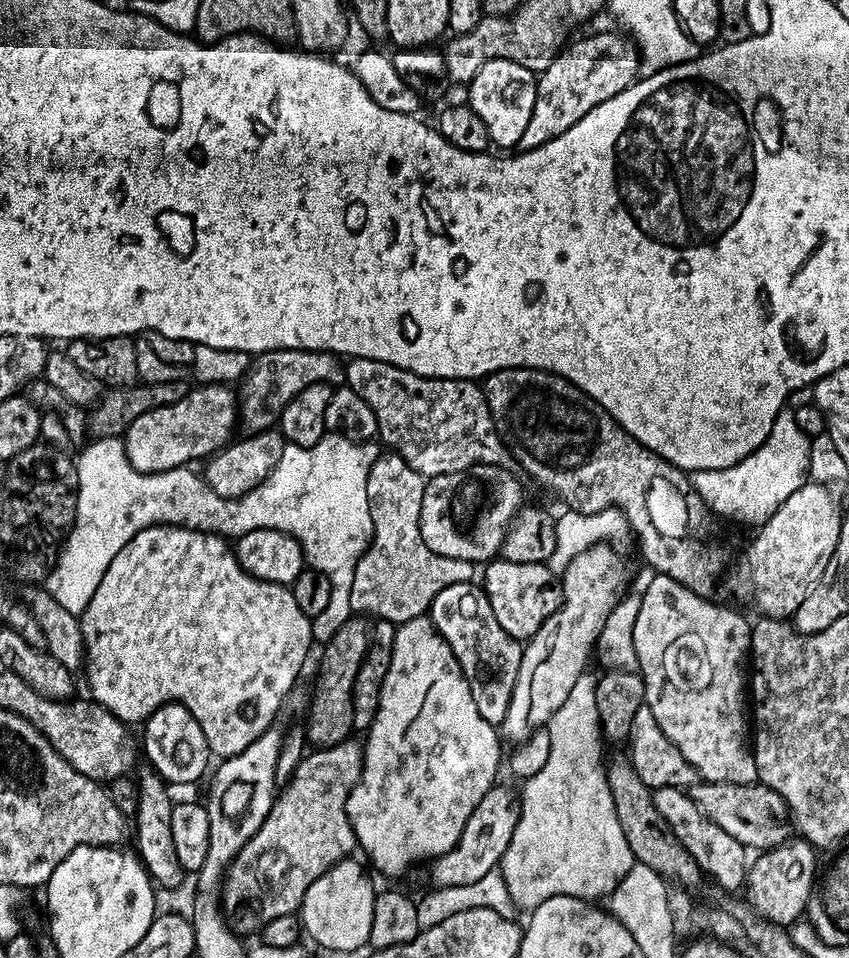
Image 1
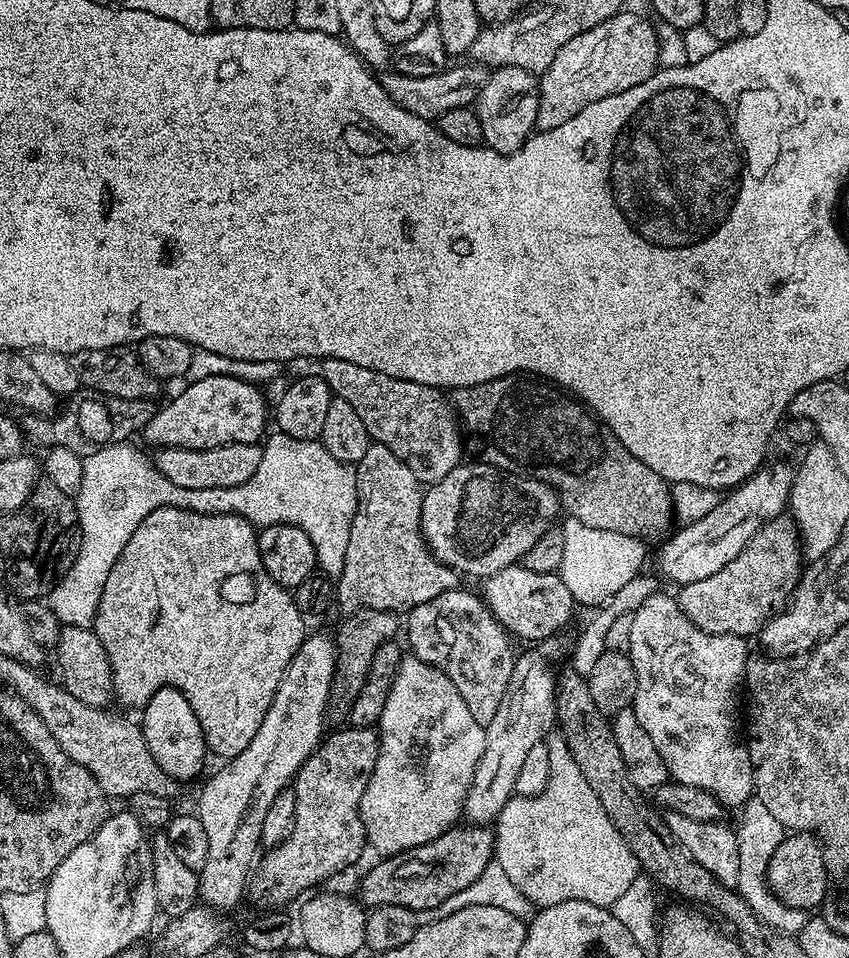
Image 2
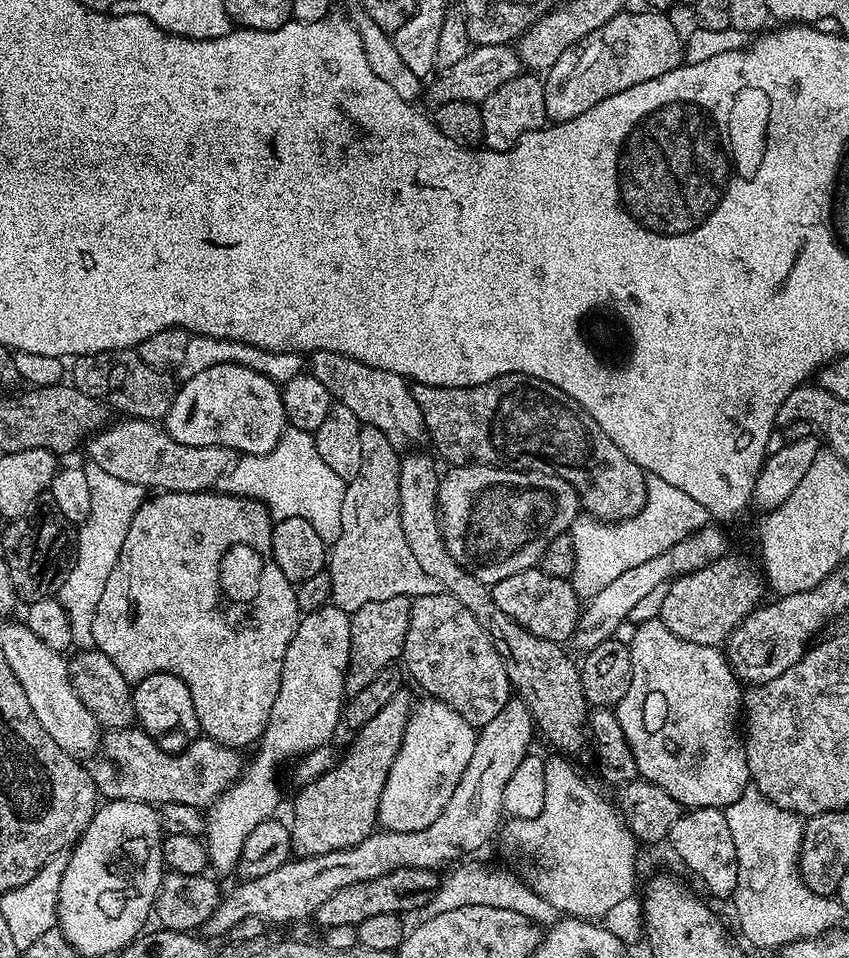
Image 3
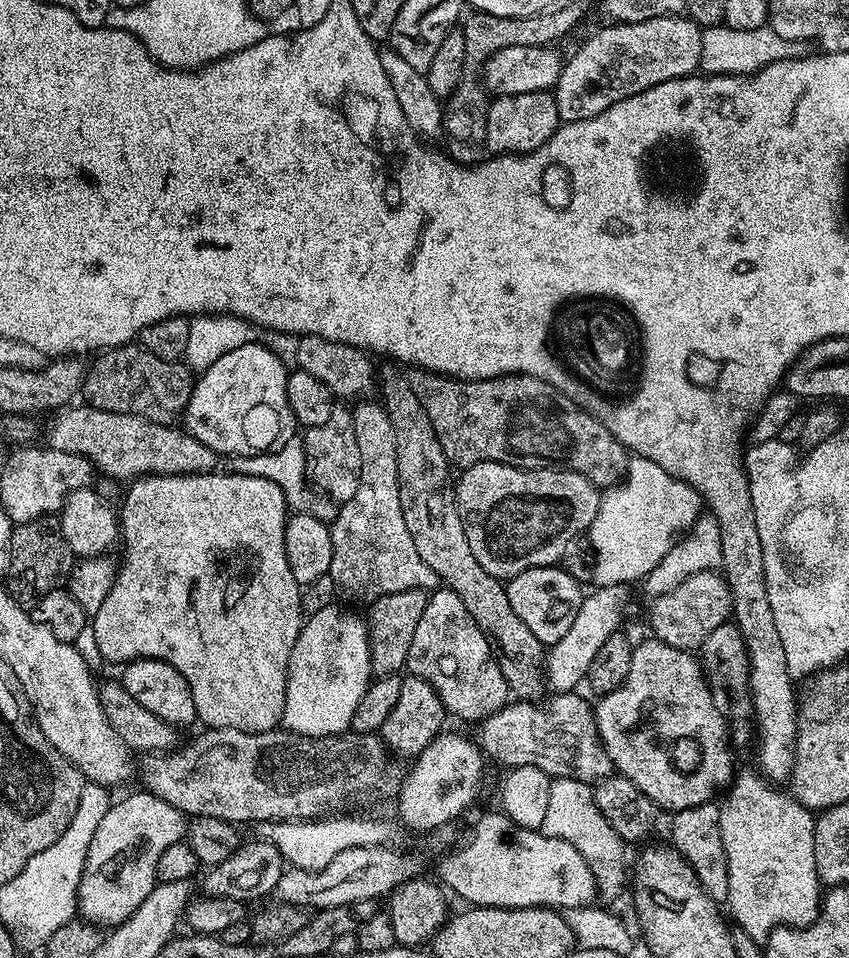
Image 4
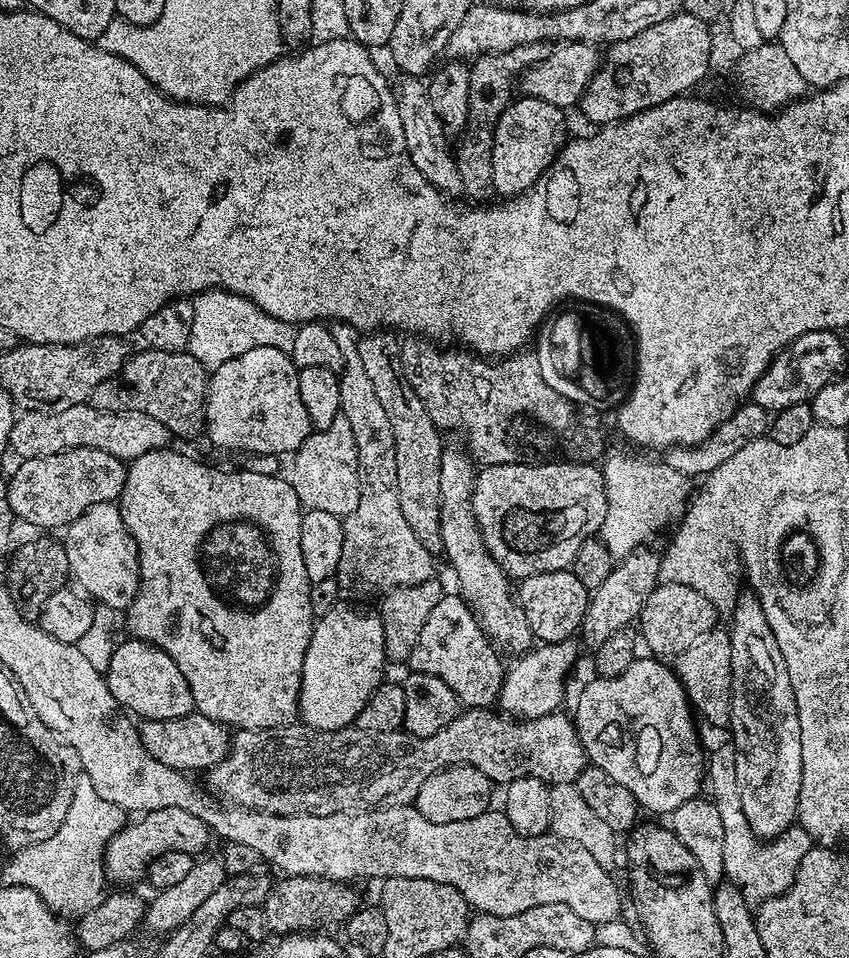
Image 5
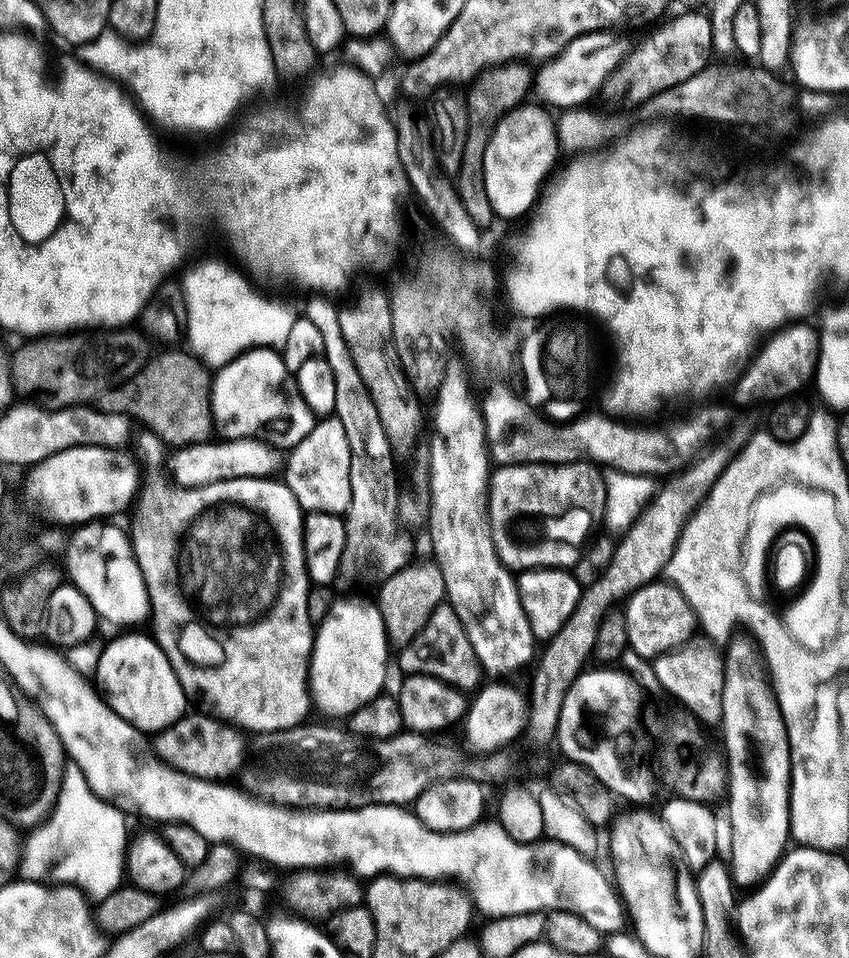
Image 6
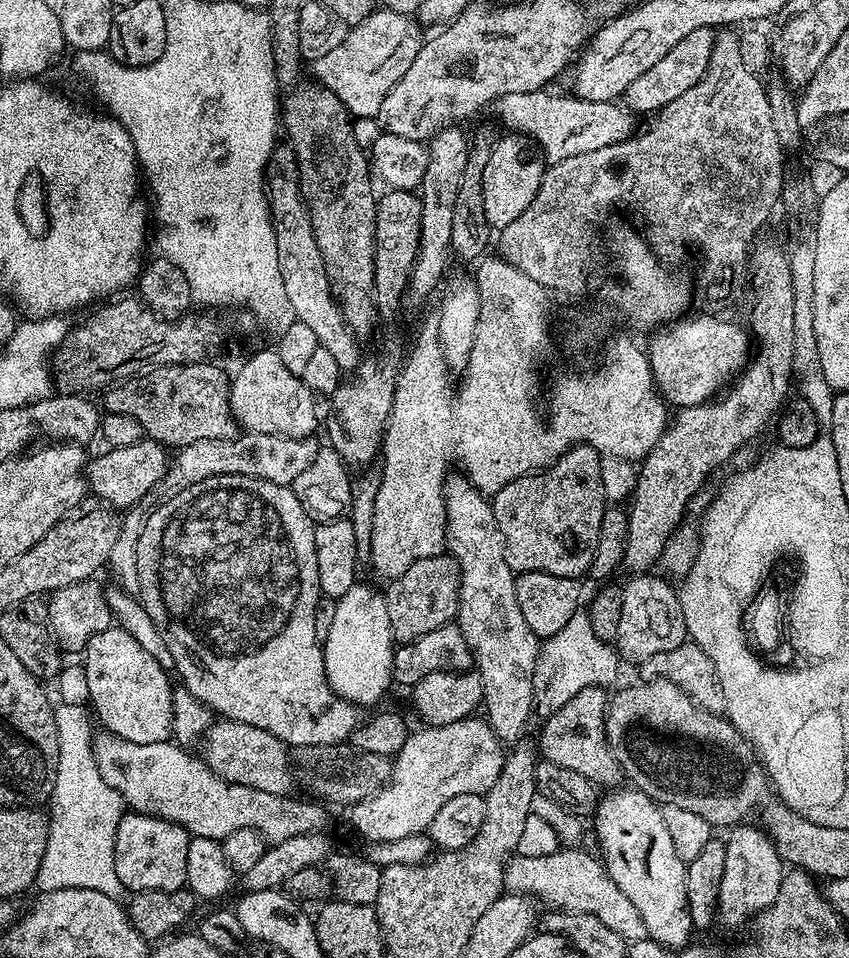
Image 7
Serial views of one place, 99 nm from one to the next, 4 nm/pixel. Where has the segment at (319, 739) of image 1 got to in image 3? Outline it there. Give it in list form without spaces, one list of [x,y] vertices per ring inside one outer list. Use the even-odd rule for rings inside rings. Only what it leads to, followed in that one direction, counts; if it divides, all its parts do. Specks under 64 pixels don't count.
[[[407,596],[382,598],[382,602],[366,602],[356,612],[351,613],[350,620],[350,652],[348,673],[346,675],[346,692],[348,696],[356,696],[383,668],[391,668],[404,655],[406,630],[410,626],[412,600]]]

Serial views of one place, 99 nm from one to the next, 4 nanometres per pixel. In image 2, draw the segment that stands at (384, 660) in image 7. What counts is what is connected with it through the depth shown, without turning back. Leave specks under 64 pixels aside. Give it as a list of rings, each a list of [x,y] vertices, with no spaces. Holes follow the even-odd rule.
[[[307,635],[286,674],[282,674],[274,702],[270,702],[270,710],[266,710],[266,718],[262,718],[262,726],[258,726],[258,734],[254,734],[250,746],[234,759],[221,763],[221,768],[205,782],[198,815],[206,830],[210,854],[206,854],[206,866],[202,866],[198,875],[200,900],[207,907],[219,909],[220,900],[240,900],[246,896],[266,812],[278,792],[295,781],[296,771],[325,735],[330,682],[335,669],[335,641],[329,635]]]

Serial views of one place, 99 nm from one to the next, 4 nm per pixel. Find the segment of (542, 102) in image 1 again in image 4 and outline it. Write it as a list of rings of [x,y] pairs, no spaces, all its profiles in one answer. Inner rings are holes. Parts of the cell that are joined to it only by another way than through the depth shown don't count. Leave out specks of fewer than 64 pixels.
[[[669,14],[633,24],[609,23],[572,57],[563,61],[554,89],[561,121],[589,120],[622,98],[650,90],[662,82],[693,75],[702,58],[702,29],[684,14]]]

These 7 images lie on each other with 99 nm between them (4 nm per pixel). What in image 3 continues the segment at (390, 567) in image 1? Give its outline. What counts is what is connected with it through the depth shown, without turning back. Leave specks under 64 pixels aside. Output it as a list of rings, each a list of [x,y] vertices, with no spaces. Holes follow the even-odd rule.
[[[361,427],[362,434],[362,466],[353,480],[347,481],[342,502],[342,534],[330,546],[330,555],[326,560],[326,570],[330,574],[330,590],[332,599],[330,604],[349,614],[356,612],[366,602],[382,602],[382,598],[395,596],[429,596],[441,591],[438,578],[426,574],[422,566],[410,550],[410,542],[406,542],[406,534],[402,534],[400,521],[400,495],[398,482],[400,481],[401,453],[382,434],[382,430]]]

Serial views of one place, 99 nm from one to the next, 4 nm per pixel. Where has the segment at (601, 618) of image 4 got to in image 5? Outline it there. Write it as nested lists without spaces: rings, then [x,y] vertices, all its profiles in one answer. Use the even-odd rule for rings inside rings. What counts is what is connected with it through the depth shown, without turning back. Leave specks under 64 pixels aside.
[[[572,640],[557,644],[541,643],[523,653],[513,668],[505,671],[498,697],[499,709],[514,718],[532,719],[557,711],[564,696],[564,678],[576,660],[576,648]]]

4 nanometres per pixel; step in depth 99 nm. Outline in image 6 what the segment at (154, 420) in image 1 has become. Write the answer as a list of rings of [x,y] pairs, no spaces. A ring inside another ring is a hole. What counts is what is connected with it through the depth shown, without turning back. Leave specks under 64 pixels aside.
[[[251,348],[226,366],[215,369],[212,378],[212,422],[223,439],[255,436],[281,450],[290,450],[310,430],[317,417],[290,383],[283,355],[275,348]]]

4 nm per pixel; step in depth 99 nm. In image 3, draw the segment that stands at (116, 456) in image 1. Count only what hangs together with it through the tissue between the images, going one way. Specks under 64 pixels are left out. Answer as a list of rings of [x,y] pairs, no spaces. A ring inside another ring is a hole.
[[[288,426],[285,427],[282,438],[274,446],[274,450],[261,456],[241,455],[236,463],[230,466],[230,470],[226,470],[222,478],[218,478],[215,491],[231,496],[241,496],[247,500],[257,500],[259,504],[263,504],[273,521],[282,518],[306,518],[306,522],[314,526],[314,531],[318,533],[318,538],[322,538],[325,546],[331,546],[338,538],[338,534],[342,534],[342,502],[345,487],[346,481],[338,478],[338,474],[334,474],[334,470],[330,470],[330,466],[322,462],[322,454],[318,454],[315,435],[306,430]],[[91,462],[85,463],[83,470],[90,486],[90,512],[75,533],[72,569],[60,583],[58,599],[70,618],[73,645],[88,650],[94,645],[94,614],[98,614],[98,602],[106,590],[110,570],[114,570],[114,562],[118,562],[122,542],[126,542],[126,530],[130,530],[134,514],[144,505],[146,489],[134,482],[122,482],[122,478],[114,478],[114,474],[108,474],[102,466]]]

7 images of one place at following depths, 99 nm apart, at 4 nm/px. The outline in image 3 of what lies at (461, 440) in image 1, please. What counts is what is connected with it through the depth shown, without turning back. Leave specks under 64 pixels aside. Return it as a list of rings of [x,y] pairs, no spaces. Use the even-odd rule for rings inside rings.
[[[330,350],[311,353],[310,371],[326,390],[330,390],[333,401],[350,406],[361,425],[377,428],[397,450],[408,450],[420,439],[425,439],[426,427],[422,410],[414,398],[409,381],[390,370],[366,366],[349,356]]]

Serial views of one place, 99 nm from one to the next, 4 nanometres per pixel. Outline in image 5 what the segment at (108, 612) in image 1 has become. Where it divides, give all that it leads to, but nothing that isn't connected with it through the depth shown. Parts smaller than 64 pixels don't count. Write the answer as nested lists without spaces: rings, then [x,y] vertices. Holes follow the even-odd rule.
[[[169,446],[159,448],[158,450],[150,450],[146,454],[142,454],[137,460],[131,461],[127,465],[124,473],[124,485],[120,491],[120,499],[118,505],[121,512],[122,522],[125,529],[132,536],[137,546],[140,559],[140,584],[131,604],[126,609],[128,615],[128,628],[133,637],[138,640],[145,640],[147,644],[152,644],[156,648],[161,648],[166,654],[170,654],[170,658],[174,658],[174,666],[178,666],[178,670],[182,670],[182,678],[186,678],[186,682],[190,686],[190,694],[192,702],[197,713],[206,715],[212,720],[223,726],[231,726],[236,730],[247,730],[249,728],[282,728],[297,719],[298,716],[298,699],[300,697],[300,671],[303,668],[304,651],[311,639],[312,627],[314,623],[313,613],[308,607],[308,586],[310,581],[306,579],[306,570],[301,564],[300,550],[300,518],[302,515],[302,505],[298,494],[294,494],[291,483],[287,479],[279,480],[276,476],[267,476],[264,472],[219,472],[216,468],[207,468],[204,464],[199,464],[196,460],[191,460],[188,456],[183,456],[180,452],[175,452],[175,447]]]

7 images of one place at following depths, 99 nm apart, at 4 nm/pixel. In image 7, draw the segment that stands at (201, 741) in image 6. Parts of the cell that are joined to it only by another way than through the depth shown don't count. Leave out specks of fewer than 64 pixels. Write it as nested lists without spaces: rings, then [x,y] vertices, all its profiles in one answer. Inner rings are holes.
[[[237,720],[215,721],[205,732],[201,746],[205,764],[214,775],[224,781],[279,796],[289,795],[293,791],[291,788],[292,784],[294,788],[294,760],[290,755],[289,745],[258,726],[250,726]]]

